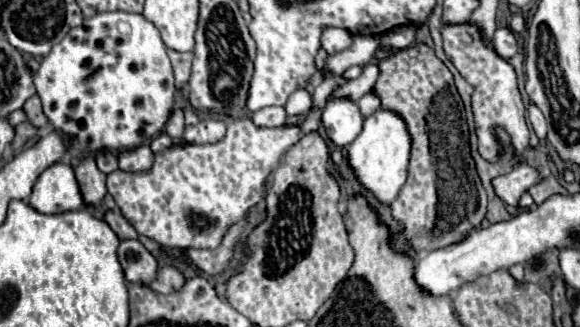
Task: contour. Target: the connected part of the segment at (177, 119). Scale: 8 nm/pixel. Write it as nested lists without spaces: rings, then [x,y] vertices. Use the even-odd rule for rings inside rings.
[[[174,109],[172,111],[172,115],[170,115],[170,119],[168,119],[168,123],[166,123],[166,133],[170,135],[170,137],[174,137],[174,139],[178,139],[178,137],[182,137],[184,135],[184,113],[182,113],[182,109]]]

